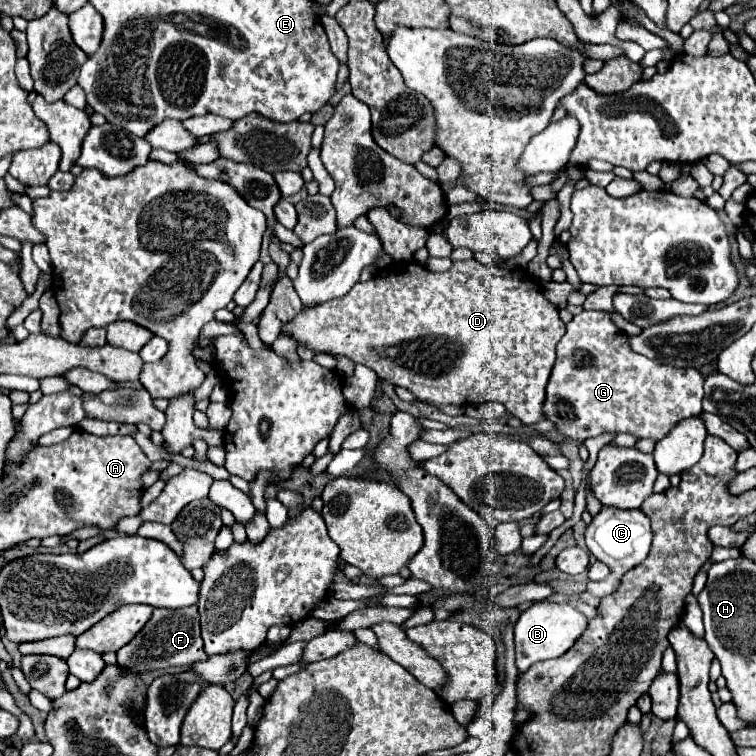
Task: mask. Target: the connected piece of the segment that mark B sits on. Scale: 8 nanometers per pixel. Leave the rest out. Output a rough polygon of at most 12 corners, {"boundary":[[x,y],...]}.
{"boundary":[[537,602],[515,624],[519,672],[565,654],[587,618]]}

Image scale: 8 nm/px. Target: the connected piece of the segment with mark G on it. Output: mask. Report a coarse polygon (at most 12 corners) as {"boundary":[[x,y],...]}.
{"boundary":[[583,310],[543,408],[573,440],[661,440],[703,412],[699,370],[631,352]]}

